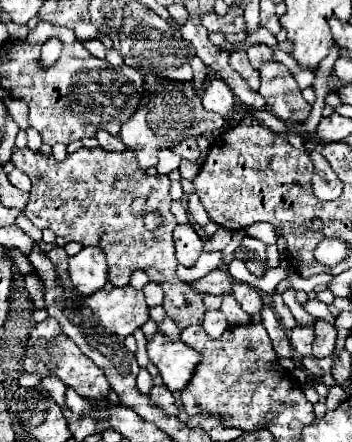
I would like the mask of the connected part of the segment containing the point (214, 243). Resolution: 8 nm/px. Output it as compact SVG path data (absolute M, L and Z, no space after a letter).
M220 227L213 235L212 240L208 242L206 250L222 250L232 240L232 232L224 227Z

